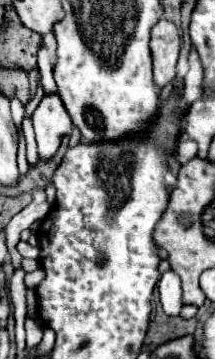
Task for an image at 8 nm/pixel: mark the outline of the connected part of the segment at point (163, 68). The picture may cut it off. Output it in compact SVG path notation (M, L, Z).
M161 19L153 29L151 29L151 59L153 59L153 79L159 89L171 87L173 79L177 75L175 65L179 59L179 49L181 49L181 35L179 29L167 21Z

